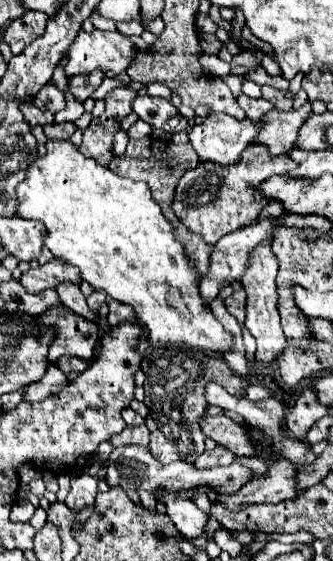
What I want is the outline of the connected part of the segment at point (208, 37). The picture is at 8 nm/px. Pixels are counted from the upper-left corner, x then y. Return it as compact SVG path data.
M202 34L202 50L206 54L218 54L224 44L218 40L216 34Z

